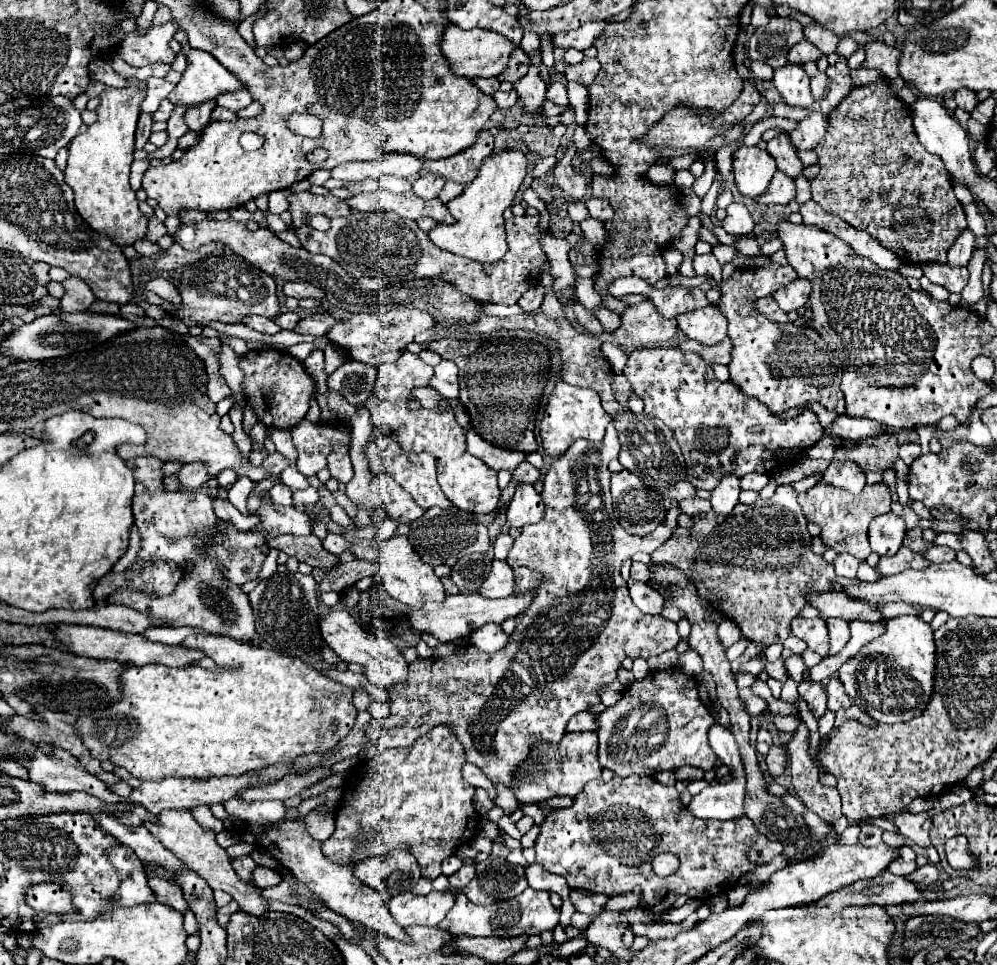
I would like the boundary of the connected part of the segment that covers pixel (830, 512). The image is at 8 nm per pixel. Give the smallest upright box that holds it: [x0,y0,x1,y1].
[799,482,891,560]

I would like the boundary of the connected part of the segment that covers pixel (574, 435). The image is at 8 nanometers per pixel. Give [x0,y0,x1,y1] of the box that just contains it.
[541,380,611,458]

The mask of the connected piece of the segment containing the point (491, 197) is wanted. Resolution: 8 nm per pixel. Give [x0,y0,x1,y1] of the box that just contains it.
[429,150,527,264]

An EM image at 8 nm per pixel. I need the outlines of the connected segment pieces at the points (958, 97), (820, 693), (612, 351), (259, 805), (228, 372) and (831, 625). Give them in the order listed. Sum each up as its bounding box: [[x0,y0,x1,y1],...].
[[953,88,979,112],[799,682,827,720],[603,342,629,374],[225,798,285,826],[219,344,245,404],[827,618,849,654]]

